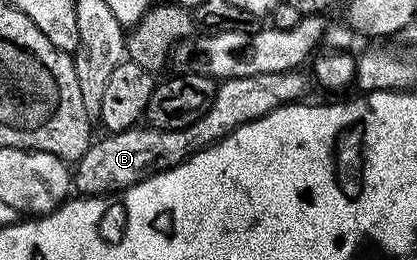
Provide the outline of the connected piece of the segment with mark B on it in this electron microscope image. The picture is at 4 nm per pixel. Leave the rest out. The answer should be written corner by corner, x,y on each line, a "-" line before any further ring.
295,70
223,80
217,85
211,108
198,121
184,126
183,129
162,130
149,126
135,126
123,132
103,135
103,140
95,139
90,149
73,165
73,191
87,196
105,196
139,184
155,172
174,168
183,160
195,156
201,148
219,144
225,136
231,136
240,126
256,118
264,118
284,104
299,103
306,92
304,73
305,71

